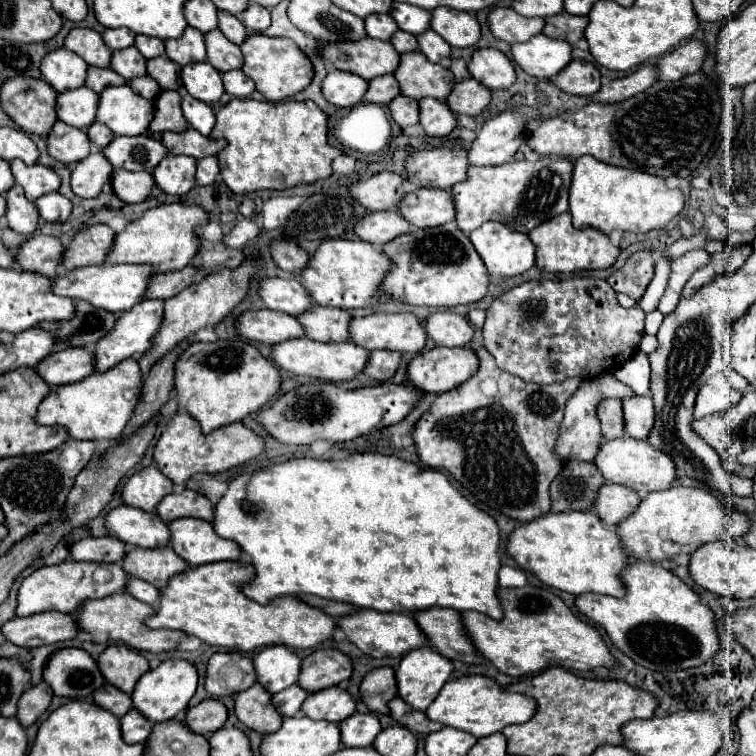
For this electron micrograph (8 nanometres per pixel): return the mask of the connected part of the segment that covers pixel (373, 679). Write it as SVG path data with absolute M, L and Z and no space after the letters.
M377 667L369 671L359 687L361 701L367 705L373 713L389 713L385 703L397 695L397 683L395 683L395 671L391 667Z

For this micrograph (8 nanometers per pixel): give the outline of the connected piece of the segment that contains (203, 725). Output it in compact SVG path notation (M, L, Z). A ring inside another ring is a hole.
M205 699L187 709L181 723L185 723L193 733L207 735L223 727L227 721L227 709L217 699Z

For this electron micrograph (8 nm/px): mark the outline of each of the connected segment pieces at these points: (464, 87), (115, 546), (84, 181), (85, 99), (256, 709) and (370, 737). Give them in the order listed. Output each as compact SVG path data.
M465 79L455 83L445 103L457 115L479 115L489 101L491 101L491 93L487 87L483 87L475 79Z
M111 535L107 537L87 537L71 547L71 555L75 561L95 561L95 563L115 563L121 561L127 545L121 539Z
M91 153L83 161L79 161L71 173L71 189L77 197L97 197L101 187L111 177L111 163L103 159L101 153Z
M79 87L61 93L55 105L57 119L71 127L79 127L79 129L89 127L91 121L95 121L95 111L99 103L97 97L99 95L89 87Z
M253 683L249 689L237 693L235 715L247 729L261 735L275 733L283 721L283 717L271 707L271 695L267 695L259 683Z
M353 713L339 723L339 729L343 747L371 747L381 725L373 713Z

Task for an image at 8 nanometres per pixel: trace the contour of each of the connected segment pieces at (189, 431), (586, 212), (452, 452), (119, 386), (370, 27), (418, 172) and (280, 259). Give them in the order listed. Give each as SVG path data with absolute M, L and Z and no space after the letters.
M175 415L163 435L159 437L153 457L157 461L157 467L167 475L175 485L185 485L187 479L195 473L223 473L235 465L243 465L255 457L259 457L265 451L265 439L257 435L253 429L245 427L243 423L231 423L225 427L219 427L205 435L199 429L199 423L191 415Z
M579 157L575 161L569 191L569 213L573 215L575 227L595 227L605 233L611 233L613 229L647 233L651 229L665 227L681 213L683 205L683 191L671 189L663 177L607 165L595 157Z
M477 349L477 353L481 359L481 367L477 369L477 373L463 385L441 393L431 409L419 419L413 431L415 445L419 449L421 461L427 467L449 473L481 503L501 511L511 519L527 523L531 519L547 515L551 509L549 485L563 469L563 461L555 453L563 409L567 399L579 387L581 379L571 377L561 385L533 385L501 371L489 353L481 353L481 349Z
M125 359L119 363L119 367L113 367L105 373L93 373L79 383L59 385L53 389L39 405L35 419L43 425L63 425L73 439L117 441L119 435L123 435L131 415L135 413L135 407L141 399L143 381L145 379L137 359Z
M369 15L365 17L365 31L369 37L379 41L389 41L391 35L397 31L397 23L391 19L391 15Z
M425 149L417 151L407 157L405 169L407 169L407 179L417 185L417 187L435 187L435 189L451 189L455 183L461 183L467 179L469 171L469 159L467 159L467 149Z
M275 241L271 245L271 255L273 255L277 267L291 275L299 275L309 265L309 255L295 243Z

